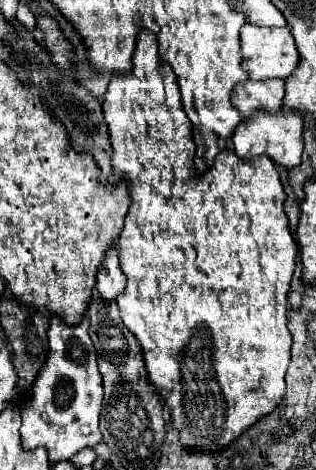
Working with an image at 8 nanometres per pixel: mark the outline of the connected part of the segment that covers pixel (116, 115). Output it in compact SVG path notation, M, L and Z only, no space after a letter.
M142 29L136 37L136 51L132 55L132 69L126 73L114 73L108 85L108 91L104 95L104 117L110 129L110 141L112 141L112 165L118 175L124 175L130 179L130 197L132 205L130 211L124 219L124 229L118 239L118 249L120 249L120 267L126 275L126 287L120 293L120 311L124 325L138 337L142 349L144 349L144 359L146 359L146 369L148 369L148 379L152 385L158 389L164 387L166 395L166 405L170 407L174 427L180 429L180 441L182 445L188 447L198 447L206 451L220 451L228 445L228 441L234 441L242 431L246 431L258 417L270 413L280 399L284 397L286 383L286 367L290 363L290 347L292 347L292 335L286 327L288 317L288 289L290 289L290 279L294 273L294 257L296 257L296 243L290 235L288 229L288 217L284 213L284 185L274 169L274 163L264 155L264 157L252 157L250 161L240 159L232 149L224 149L218 153L216 163L204 171L198 173L194 165L194 139L192 139L192 123L188 115L182 109L180 101L180 89L176 75L172 67L160 57L158 53L158 41L152 31Z

